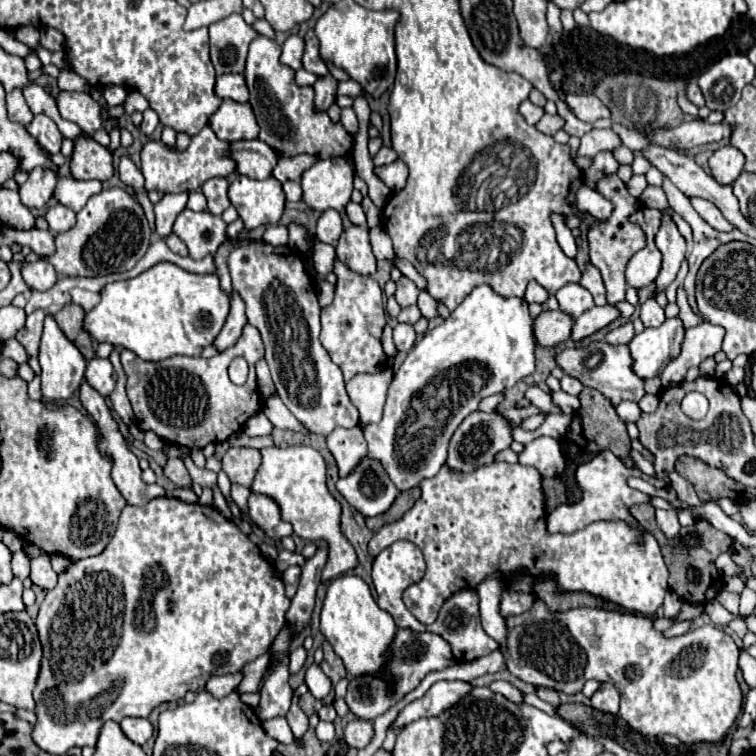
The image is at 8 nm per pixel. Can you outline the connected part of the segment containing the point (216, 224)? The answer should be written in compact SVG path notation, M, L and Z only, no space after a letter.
M184 209L174 221L174 233L186 243L192 259L204 259L206 255L212 255L220 247L220 243L226 241L226 223L220 217L210 215L208 211L196 213L196 211Z

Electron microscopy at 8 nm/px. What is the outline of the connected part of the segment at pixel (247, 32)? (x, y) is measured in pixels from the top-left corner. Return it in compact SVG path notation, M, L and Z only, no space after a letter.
M240 13L230 15L210 25L210 57L216 75L242 73L248 45L256 39L258 31L250 27Z

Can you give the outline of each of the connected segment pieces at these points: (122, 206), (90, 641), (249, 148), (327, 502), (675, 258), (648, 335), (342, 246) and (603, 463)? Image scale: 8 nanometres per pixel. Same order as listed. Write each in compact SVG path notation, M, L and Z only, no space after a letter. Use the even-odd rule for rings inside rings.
M106 189L92 195L76 215L76 225L66 233L56 235L56 251L46 257L58 275L66 277L98 277L116 271L132 269L146 253L152 239L150 225L138 201L124 189Z
M156 497L156 499L148 501L142 507L126 505L122 509L120 521L116 525L116 533L114 533L112 541L108 543L108 547L96 557L74 561L64 573L60 573L58 585L46 593L46 597L40 605L36 627L38 627L38 633L40 633L44 657L42 657L42 669L40 669L38 685L34 689L34 693L36 693L36 715L38 715L38 723L36 723L34 733L32 733L34 743L40 749L44 749L52 755L62 755L74 745L76 747L84 747L84 745L94 747L94 743L98 739L98 731L100 731L104 721L108 721L108 719L122 721L122 717L148 717L152 713L152 709L156 709L158 705L170 703L170 701L180 701L188 691L194 691L194 693L196 693L196 689L200 691L206 685L206 681L214 675L238 673L246 663L250 663L252 659L264 655L264 651L270 649L272 641L276 639L278 631L284 625L284 615L288 611L288 603L290 603L290 599L284 593L282 579L276 575L274 563L268 561L266 557L262 557L262 553L256 549L256 545L250 541L250 537L244 535L220 511L212 509L212 505L200 505L200 503L190 505L190 503L184 503L180 499L170 499L170 497ZM124 587L126 587L126 595L124 595L126 597L126 601L124 601L126 617L124 617L124 623L122 623L120 643L118 643L116 651L110 657L110 641L108 641L110 637L106 635L110 631L108 595L110 595L110 589L124 589Z
M258 139L232 143L230 157L236 161L236 173L248 175L250 179L270 177L272 167L278 161L278 153Z
M264 447L260 449L262 467L256 473L252 491L272 497L282 511L282 519L294 527L294 533L302 539L328 541L330 561L322 571L322 581L344 575L358 567L358 555L352 543L340 533L340 503L330 495L326 487L326 463L322 455L312 447Z
M664 213L664 219L662 219L662 227L660 231L656 233L656 247L660 249L662 253L662 269L660 269L660 275L656 277L656 291L652 297L656 297L658 293L666 291L666 287L676 279L676 273L680 269L680 263L686 255L686 241L684 237L678 233L674 221L670 219L668 213Z
M678 317L666 319L656 329L644 329L630 341L634 373L642 379L658 377L662 369L680 355L684 343L684 325Z
M352 225L344 229L340 243L336 247L338 259L358 275L374 275L376 273L376 257L372 253L368 241L368 229Z
M604 450L588 463L582 463L576 469L576 483L582 487L582 501L578 505L558 505L550 515L546 515L546 529L550 535L554 533L576 533L594 521L624 521L630 527L638 527L638 521L631 515L629 508L636 503L648 503L650 497L642 491L632 489L632 498L626 479L638 475L636 467L626 467L610 450Z

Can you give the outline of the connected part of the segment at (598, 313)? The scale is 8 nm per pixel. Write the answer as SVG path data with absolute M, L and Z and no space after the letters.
M604 305L604 307L592 307L586 313L582 313L572 327L572 341L582 341L584 337L590 337L592 333L600 331L602 327L610 325L620 313L612 307L612 305Z

